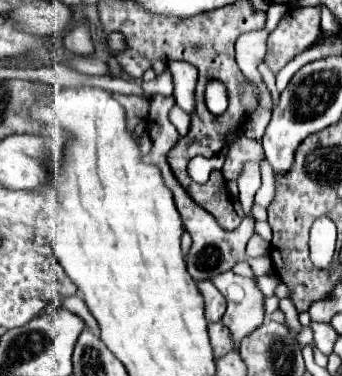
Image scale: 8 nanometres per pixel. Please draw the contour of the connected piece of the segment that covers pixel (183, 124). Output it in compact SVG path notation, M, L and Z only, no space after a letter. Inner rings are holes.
M174 104L172 110L170 110L170 122L178 128L180 136L184 136L188 132L188 128L190 128L190 116L178 104Z

